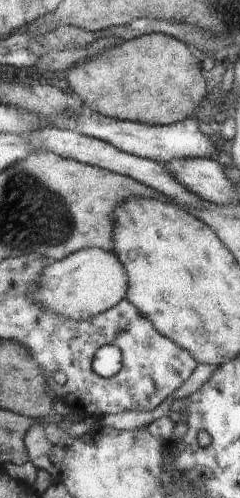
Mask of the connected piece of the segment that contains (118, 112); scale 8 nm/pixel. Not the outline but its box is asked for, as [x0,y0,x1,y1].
[68,33,206,125]

